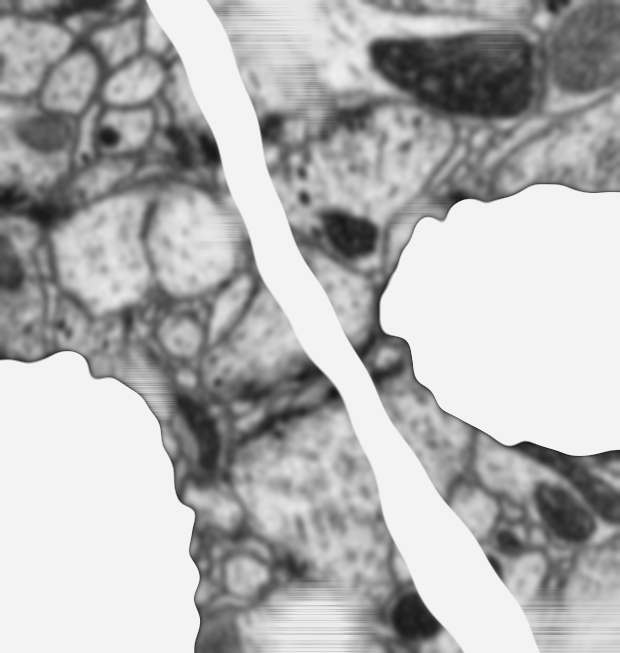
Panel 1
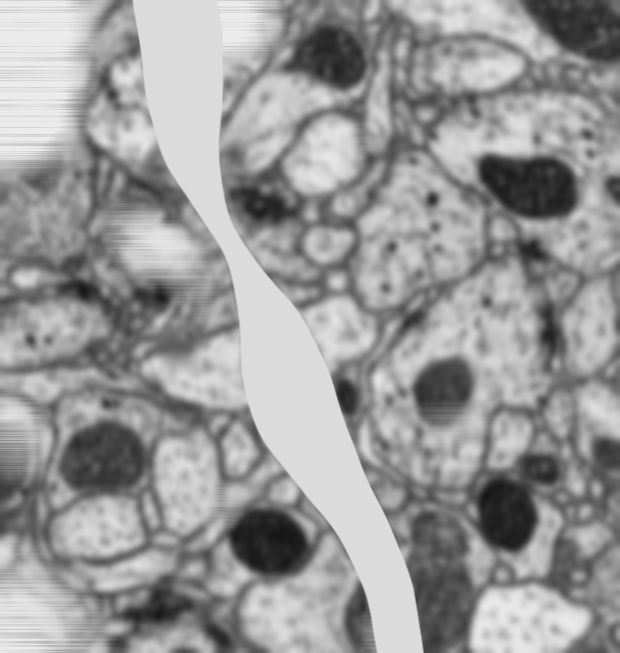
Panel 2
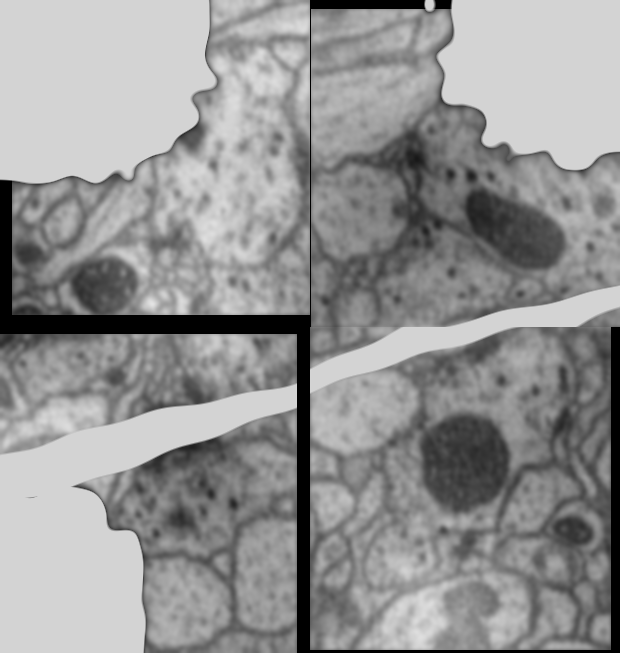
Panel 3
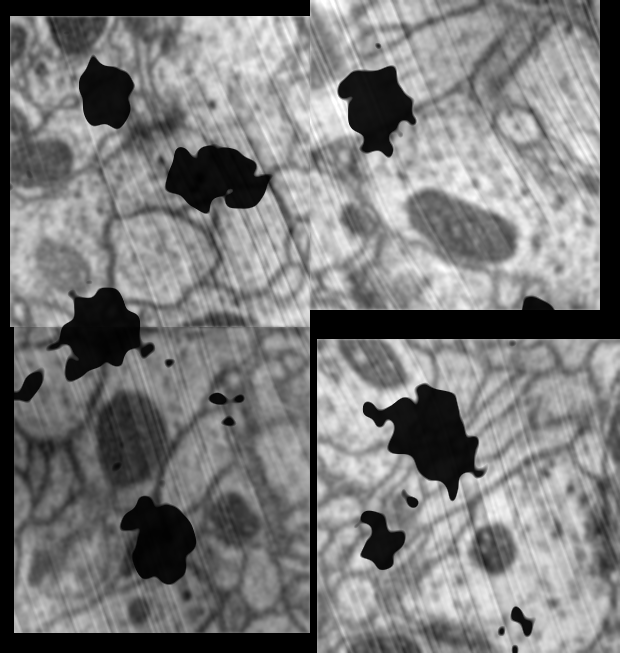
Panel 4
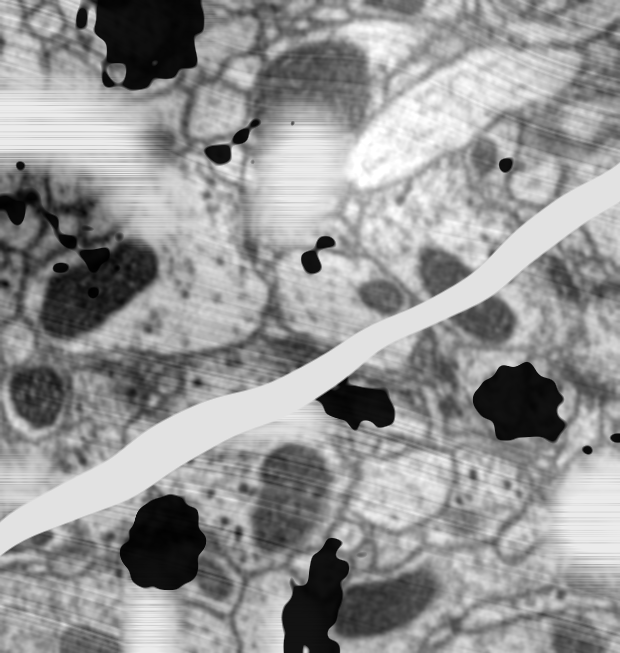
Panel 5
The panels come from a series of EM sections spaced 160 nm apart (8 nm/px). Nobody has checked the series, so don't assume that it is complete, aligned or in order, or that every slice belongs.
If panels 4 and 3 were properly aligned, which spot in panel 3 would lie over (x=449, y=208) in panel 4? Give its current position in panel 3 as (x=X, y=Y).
(x=503, y=210)

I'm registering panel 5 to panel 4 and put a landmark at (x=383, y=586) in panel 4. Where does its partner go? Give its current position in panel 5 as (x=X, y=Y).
(x=28, y=311)

